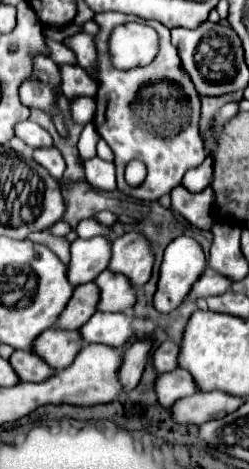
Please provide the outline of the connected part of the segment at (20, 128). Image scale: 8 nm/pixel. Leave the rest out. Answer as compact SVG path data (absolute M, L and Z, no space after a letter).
M22 121L16 125L16 137L20 137L26 145L32 149L40 147L52 147L53 139L46 129L42 129L38 123L32 121Z

